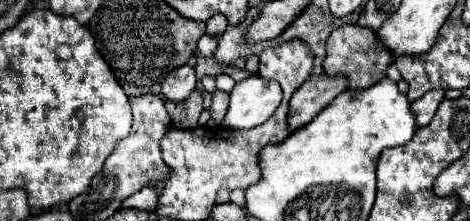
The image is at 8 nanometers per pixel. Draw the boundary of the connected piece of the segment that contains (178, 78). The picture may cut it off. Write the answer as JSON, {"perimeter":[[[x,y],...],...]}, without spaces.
{"perimeter":[[[184,65],[184,67],[178,67],[178,69],[170,71],[160,85],[162,85],[160,93],[166,99],[170,99],[170,101],[184,101],[196,87],[194,67]]]}

